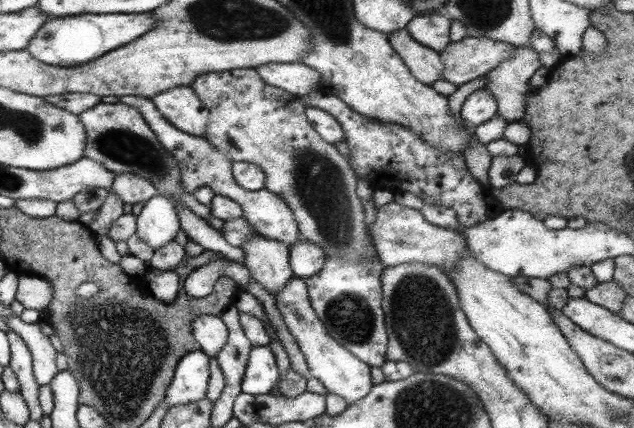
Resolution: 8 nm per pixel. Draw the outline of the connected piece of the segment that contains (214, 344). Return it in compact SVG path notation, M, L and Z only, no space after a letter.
M202 314L192 320L192 335L209 358L216 357L227 340L227 329L219 316Z

